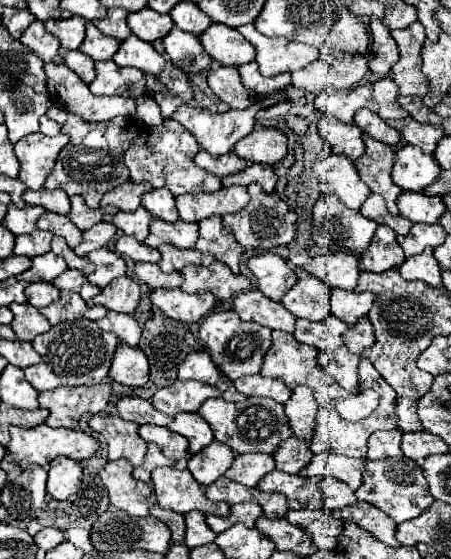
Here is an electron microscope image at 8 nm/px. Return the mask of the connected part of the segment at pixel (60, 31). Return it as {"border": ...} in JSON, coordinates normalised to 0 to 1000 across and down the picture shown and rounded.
{"border":[[[160,29],[155,36],[106,36],[98,43],[102,54],[120,61],[146,89],[169,89],[186,75],[195,36],[182,36],[177,29]]]}

